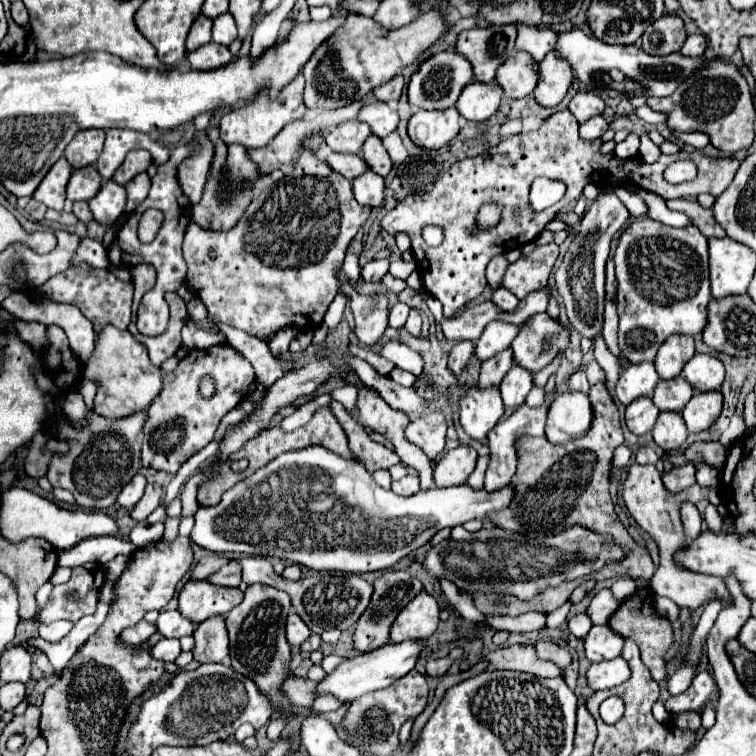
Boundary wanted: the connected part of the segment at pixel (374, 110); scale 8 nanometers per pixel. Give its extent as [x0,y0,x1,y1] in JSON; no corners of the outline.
[357,101,399,137]

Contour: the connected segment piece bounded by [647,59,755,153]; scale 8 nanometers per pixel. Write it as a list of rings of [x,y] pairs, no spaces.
[[[723,59],[705,61],[707,69],[699,69],[695,77],[683,81],[683,85],[679,85],[673,95],[661,99],[647,99],[647,105],[653,111],[661,111],[667,115],[669,131],[703,131],[711,137],[711,143],[725,153],[735,153],[739,149],[751,147],[755,137],[755,107],[741,69],[735,63],[727,63]]]

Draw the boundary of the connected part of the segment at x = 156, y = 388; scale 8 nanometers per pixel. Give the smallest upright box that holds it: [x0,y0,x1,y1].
[83,325,163,417]

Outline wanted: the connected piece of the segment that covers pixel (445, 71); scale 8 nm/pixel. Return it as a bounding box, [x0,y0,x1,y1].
[407,49,473,111]

